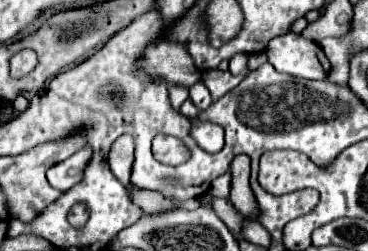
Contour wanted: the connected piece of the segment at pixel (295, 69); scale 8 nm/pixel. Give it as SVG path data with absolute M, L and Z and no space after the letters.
M286 33L274 37L268 43L266 55L276 71L292 77L322 81L330 73L330 61L322 53L320 45L302 35Z

